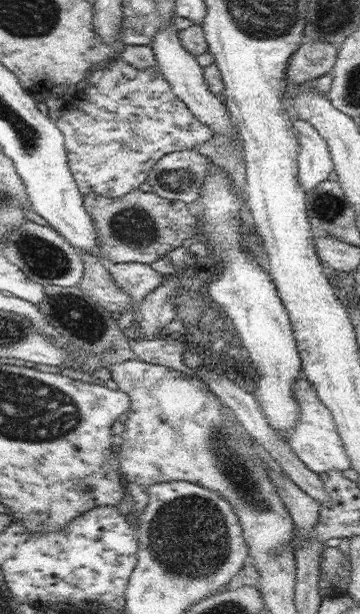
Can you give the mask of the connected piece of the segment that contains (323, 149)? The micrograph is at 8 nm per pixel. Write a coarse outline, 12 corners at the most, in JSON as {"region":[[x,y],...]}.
{"region":[[297,118],[298,180],[304,192],[334,171],[326,140]]}

